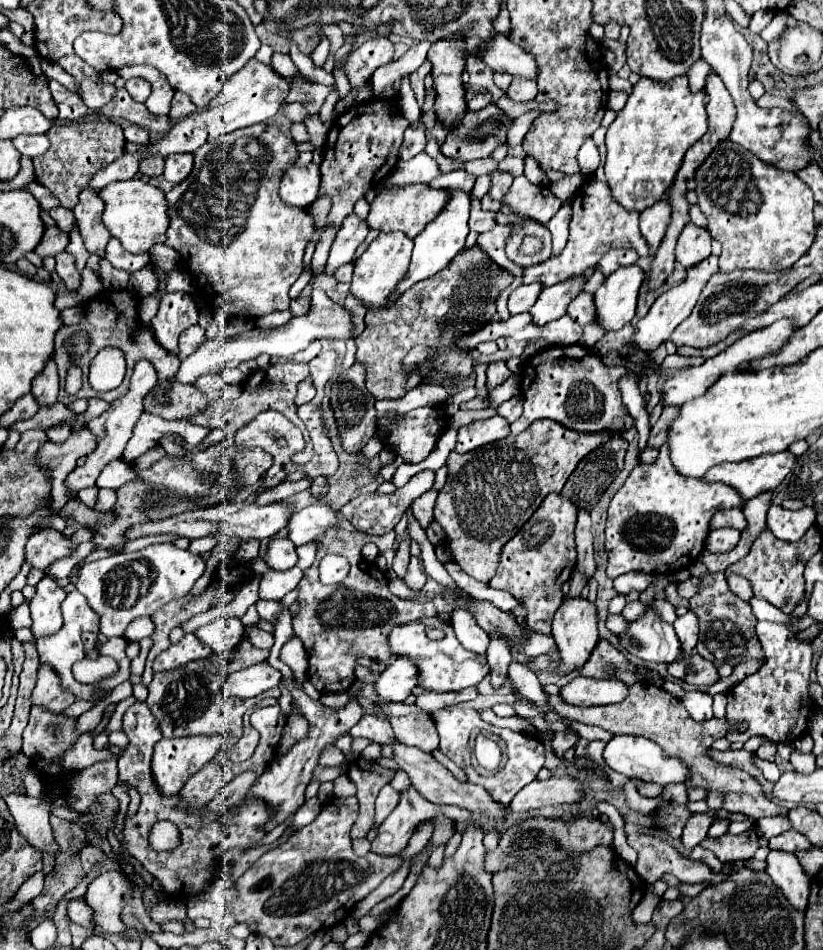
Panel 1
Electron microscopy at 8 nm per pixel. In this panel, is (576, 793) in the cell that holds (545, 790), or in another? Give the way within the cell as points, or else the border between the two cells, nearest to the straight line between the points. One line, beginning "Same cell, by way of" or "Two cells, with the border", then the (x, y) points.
Same cell, by way of (560, 792)

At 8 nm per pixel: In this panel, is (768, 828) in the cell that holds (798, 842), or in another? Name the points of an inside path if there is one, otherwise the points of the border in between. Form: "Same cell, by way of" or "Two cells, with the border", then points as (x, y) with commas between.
Two cells, with the border (769, 840), (772, 837), (775, 837), (776, 835), (779, 835), (780, 833), (788, 831), (788, 829), (792, 828)

